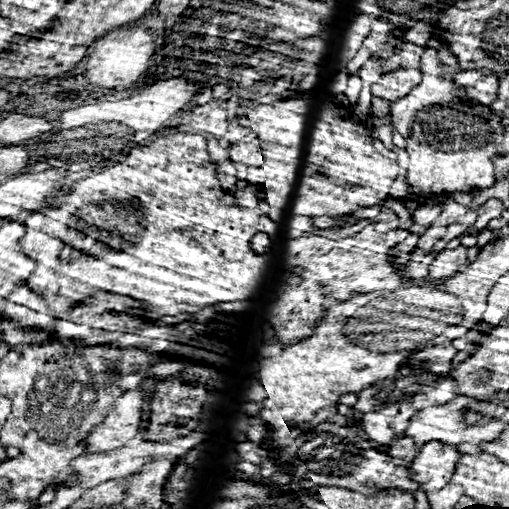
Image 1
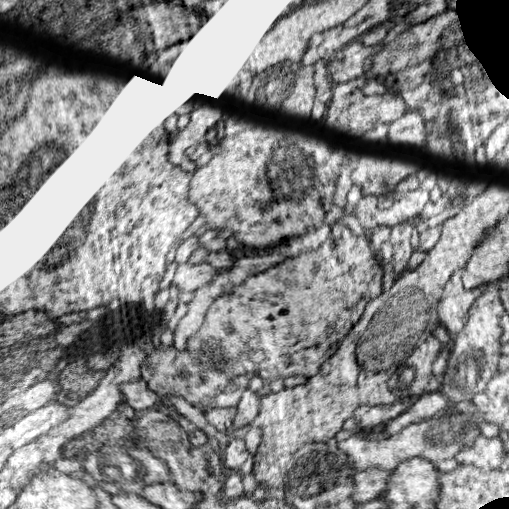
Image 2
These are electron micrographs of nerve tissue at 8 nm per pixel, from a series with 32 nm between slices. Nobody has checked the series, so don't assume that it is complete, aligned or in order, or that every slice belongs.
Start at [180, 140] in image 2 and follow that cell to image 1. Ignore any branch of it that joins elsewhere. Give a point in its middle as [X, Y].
[257, 177]

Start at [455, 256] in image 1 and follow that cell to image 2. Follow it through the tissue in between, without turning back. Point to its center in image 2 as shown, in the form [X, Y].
[429, 239]

